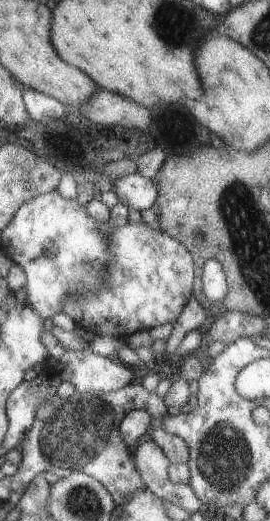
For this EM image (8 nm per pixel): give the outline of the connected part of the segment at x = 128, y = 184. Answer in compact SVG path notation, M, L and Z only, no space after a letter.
M134 170L124 176L115 177L114 192L128 208L145 210L153 208L161 195L153 178L146 178Z

